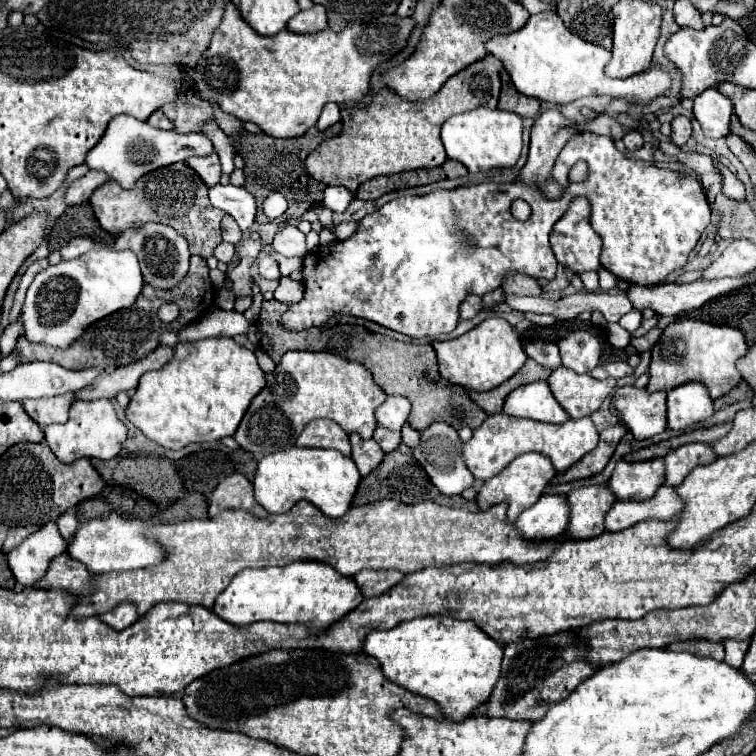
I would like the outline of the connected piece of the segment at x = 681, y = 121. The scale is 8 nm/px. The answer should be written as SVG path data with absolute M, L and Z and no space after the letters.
M677 116L677 118L673 118L671 128L673 128L671 140L673 140L675 146L681 148L689 140L689 136L691 136L691 120L685 118L685 116Z

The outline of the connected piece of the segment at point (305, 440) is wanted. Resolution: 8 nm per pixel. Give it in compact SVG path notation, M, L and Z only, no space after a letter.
M319 418L315 422L309 422L305 426L305 430L301 432L301 436L297 438L297 446L303 448L333 448L339 450L343 454L351 454L351 446L349 446L349 436L347 432L333 420L327 418Z

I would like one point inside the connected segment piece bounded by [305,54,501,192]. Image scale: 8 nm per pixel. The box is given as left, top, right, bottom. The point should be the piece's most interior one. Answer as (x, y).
(389, 135)

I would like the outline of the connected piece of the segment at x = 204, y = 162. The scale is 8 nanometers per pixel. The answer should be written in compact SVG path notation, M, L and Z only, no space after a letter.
M213 152L211 156L207 158L191 158L187 160L187 166L191 166L199 178L203 178L203 182L207 186L215 186L219 184L219 178L221 178L221 166L219 166L219 156L217 152Z

